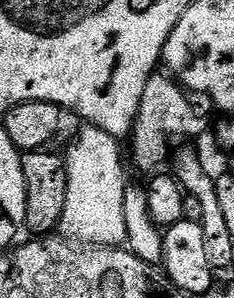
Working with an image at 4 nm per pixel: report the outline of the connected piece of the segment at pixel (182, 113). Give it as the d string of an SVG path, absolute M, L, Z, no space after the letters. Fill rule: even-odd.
M155 70L148 78L148 86L144 86L144 98L140 98L140 108L136 114L134 129L128 137L130 152L134 155L134 164L140 171L150 174L161 169L158 167L165 160L167 163L172 147L170 148L170 140L166 136L202 136L205 134L206 120L198 116L189 98L191 99L187 89L165 71Z

